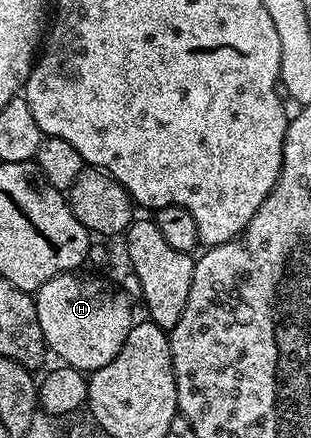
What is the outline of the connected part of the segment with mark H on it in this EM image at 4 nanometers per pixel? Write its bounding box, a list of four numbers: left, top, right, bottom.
[35,272,133,371]

